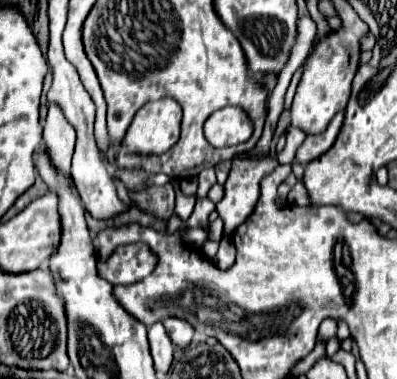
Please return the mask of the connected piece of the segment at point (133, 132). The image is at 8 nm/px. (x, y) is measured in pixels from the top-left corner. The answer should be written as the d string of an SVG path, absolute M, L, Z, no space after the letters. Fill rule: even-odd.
M161 98L150 101L135 114L123 146L141 156L163 154L177 144L179 134L181 106L173 98Z

